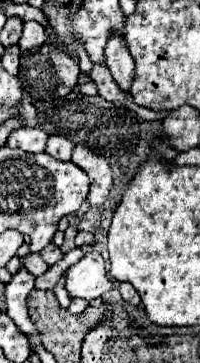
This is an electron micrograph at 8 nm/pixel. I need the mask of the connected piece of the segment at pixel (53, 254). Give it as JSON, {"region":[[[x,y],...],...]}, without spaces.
{"region":[[[50,242],[50,246],[46,246],[40,254],[42,254],[42,260],[44,260],[48,266],[56,264],[56,262],[62,258],[62,250],[60,250],[54,242]]]}

